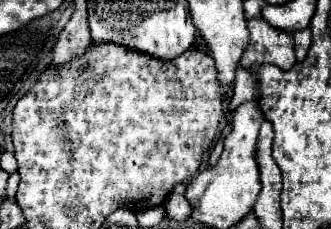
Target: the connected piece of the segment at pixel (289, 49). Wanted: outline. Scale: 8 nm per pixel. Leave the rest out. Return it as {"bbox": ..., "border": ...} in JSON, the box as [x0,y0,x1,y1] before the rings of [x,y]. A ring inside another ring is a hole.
{"bbox":[244,17,296,71],"border":[[[254,17],[248,21],[250,43],[244,53],[244,67],[260,67],[260,65],[276,65],[284,71],[292,69],[296,63],[294,41],[292,35],[274,29],[262,17]]]}

